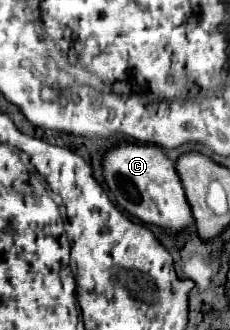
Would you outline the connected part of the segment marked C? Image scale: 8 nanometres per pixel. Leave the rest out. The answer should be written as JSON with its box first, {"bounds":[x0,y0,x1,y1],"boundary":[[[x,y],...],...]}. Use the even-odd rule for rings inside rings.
{"bounds":[101,142,193,230],"boundary":[[[119,142],[117,146],[109,148],[103,154],[101,166],[103,166],[105,184],[109,186],[117,204],[137,220],[173,230],[183,230],[189,224],[193,224],[193,214],[185,200],[185,192],[179,182],[177,170],[161,148]]]}

